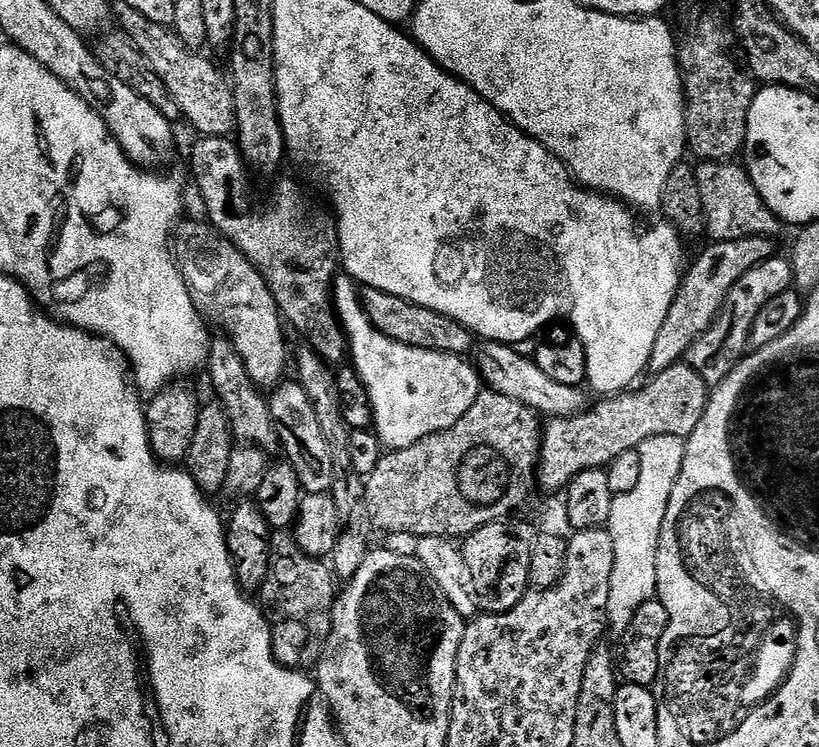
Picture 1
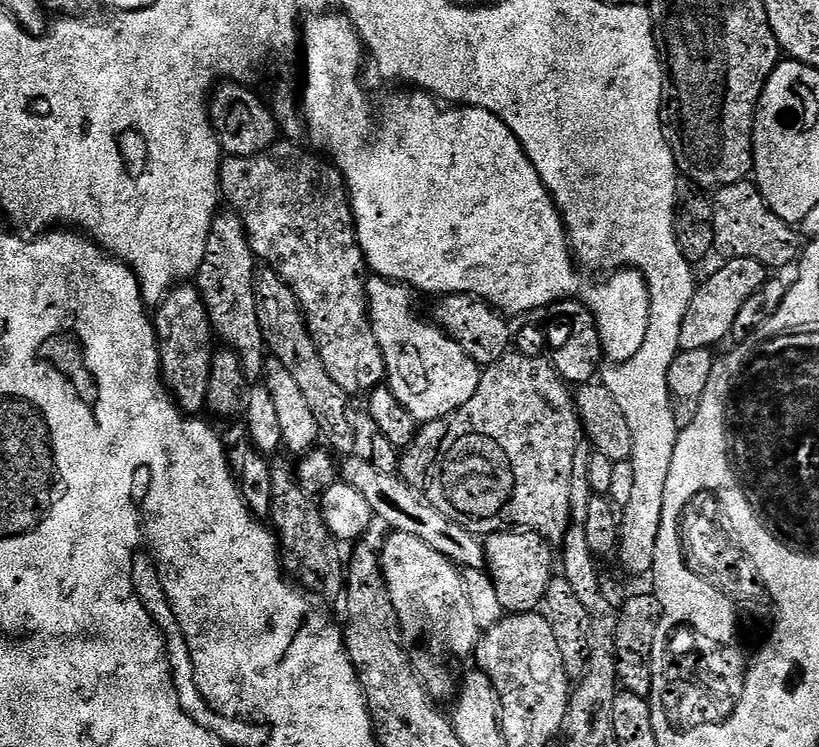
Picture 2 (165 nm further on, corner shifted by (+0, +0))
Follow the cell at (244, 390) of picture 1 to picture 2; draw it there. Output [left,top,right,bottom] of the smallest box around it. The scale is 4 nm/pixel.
[194,210,266,375]

